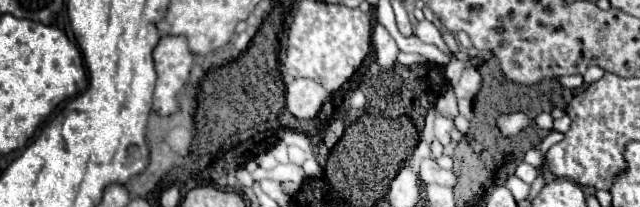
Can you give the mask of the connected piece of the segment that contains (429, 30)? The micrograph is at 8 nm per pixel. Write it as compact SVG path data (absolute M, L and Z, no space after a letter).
M422 20L422 22L418 22L418 26L416 26L414 34L416 34L416 36L422 40L422 42L436 44L438 48L442 48L444 52L448 52L448 54L450 54L450 50L448 50L448 46L446 46L446 42L442 40L442 36L440 36L438 28L436 28L436 26L434 26L430 20Z

